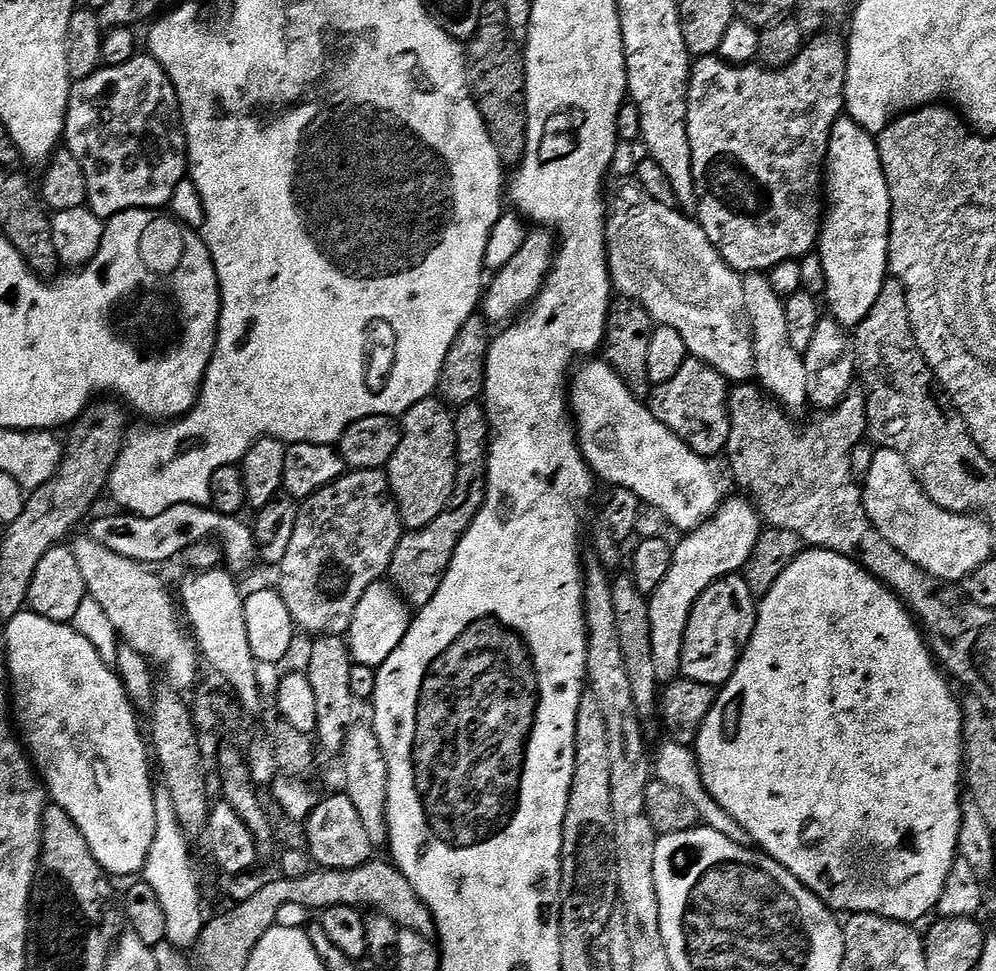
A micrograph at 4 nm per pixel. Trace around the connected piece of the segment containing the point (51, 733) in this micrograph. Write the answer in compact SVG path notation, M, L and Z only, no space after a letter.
M31 610L19 612L16 616L11 617L7 624L6 647L8 650L8 679L10 681L10 712L14 717L19 739L22 741L51 803L66 810L66 814L70 814L70 818L74 818L78 830L82 830L82 838L86 838L88 848L101 869L105 868L106 871L113 872L116 876L132 876L135 872L136 875L143 873L144 863L150 854L150 846L154 842L154 830L156 829L156 792L154 787L152 788L152 772L148 769L150 748L146 743L145 733L142 731L141 721L140 724L136 721L138 713L133 708L132 701L129 700L122 682L116 677L113 665L107 664L98 654L98 650L94 650L94 646L90 646L90 642L86 642L86 638L82 638L82 634L78 634L75 628L58 622L50 622L50 618L42 618L37 612Z

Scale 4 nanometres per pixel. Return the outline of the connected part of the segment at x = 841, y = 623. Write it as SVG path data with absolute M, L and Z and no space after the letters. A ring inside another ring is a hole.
M824 548L805 550L800 553L800 557L796 559L793 564L786 566L782 570L778 582L774 582L767 591L763 593L756 613L754 634L750 638L750 642L746 646L746 650L742 654L742 658L738 662L734 674L719 689L714 706L710 710L710 714L706 718L702 730L696 735L694 751L696 761L700 767L700 773L702 774L702 780L706 782L708 792L714 794L714 798L718 804L750 834L752 844L755 845L759 851L763 852L765 856L768 856L771 860L776 860L786 870L790 870L790 874L794 874L798 878L798 882L805 884L805 886L807 886L819 900L823 900L829 908L835 910L837 913L844 912L843 914L869 912L875 916L885 916L891 920L900 920L903 924L915 925L917 923L916 920L922 919L931 908L933 911L933 909L939 905L940 895L946 886L946 878L950 874L950 870L957 867L958 864L960 801L962 799L962 777L964 775L964 727L962 726L960 700L958 696L955 696L955 694L948 689L947 682L949 683L942 675L941 669L938 667L937 661L934 659L929 645L926 643L925 637L918 627L917 621L914 619L912 613L908 611L904 601L901 600L892 589L887 588L887 586L880 583L876 577L870 575L865 568L861 568L859 564L854 563L850 558L846 558L842 554L827 552Z

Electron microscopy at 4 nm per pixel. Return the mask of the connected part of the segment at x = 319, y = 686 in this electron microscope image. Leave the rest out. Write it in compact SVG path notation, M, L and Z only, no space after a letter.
M316 636L313 641L308 652L306 675L310 678L314 699L318 702L318 726L314 736L318 744L320 739L321 749L324 747L328 752L339 753L348 737L348 729L353 727L352 715L358 708L358 701L352 697L350 690L350 670L354 663L352 652L344 636Z

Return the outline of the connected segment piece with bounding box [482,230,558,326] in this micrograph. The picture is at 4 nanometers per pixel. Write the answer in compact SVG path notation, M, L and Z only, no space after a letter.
M529 231L528 237L522 242L522 250L518 250L518 254L514 254L514 258L510 258L510 262L506 262L506 266L493 275L496 276L493 280L491 277L483 293L482 315L489 325L496 326L500 323L503 325L531 305L548 279L548 272L556 258L557 247L557 237L551 231Z

